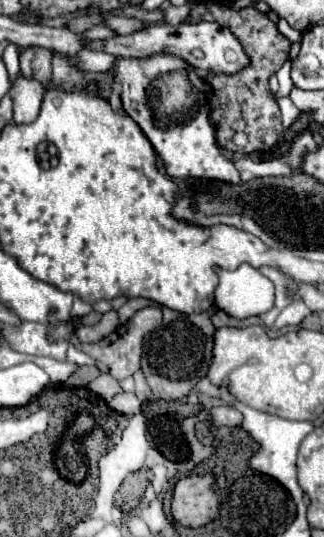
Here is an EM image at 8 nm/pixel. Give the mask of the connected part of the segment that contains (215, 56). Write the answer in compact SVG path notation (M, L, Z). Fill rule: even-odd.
M197 22L197 24L179 24L179 26L147 26L141 32L129 34L129 36L115 36L109 40L93 42L89 48L103 50L113 56L125 56L125 58L145 58L157 52L175 54L183 60L187 60L193 68L199 70L213 70L215 74L235 74L251 62L247 52L243 50L241 42L231 34L229 28L219 26L217 22Z

